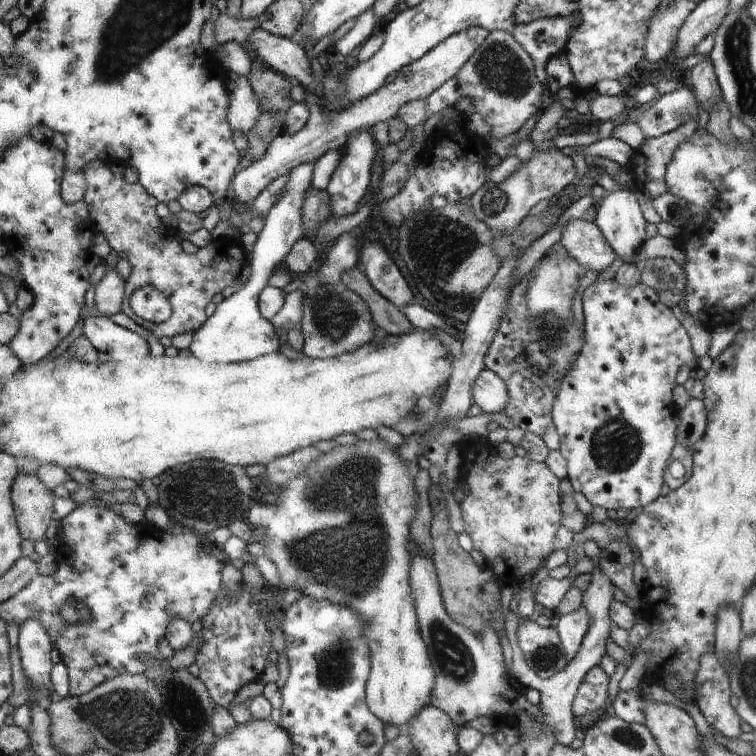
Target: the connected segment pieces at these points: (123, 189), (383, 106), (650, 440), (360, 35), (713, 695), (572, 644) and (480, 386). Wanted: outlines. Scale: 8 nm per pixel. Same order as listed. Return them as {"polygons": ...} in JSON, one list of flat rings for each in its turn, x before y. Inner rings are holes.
{"polygons":[[[100,160,92,162,85,171,86,180,88,180,88,193,84,196,84,201,88,202,88,206,92,208,92,218,96,218,96,222,100,222,100,232,103,233,109,242,112,249,116,252,124,252,128,254,128,260,132,265,131,277,127,280,127,301,123,305,123,312,126,313,132,320,140,326,150,330,152,334,161,339,166,336,170,339,178,334,185,332,196,333,207,320,205,308,212,298,218,293,222,293,226,286,232,286,234,290,240,288,240,272,244,265,245,251,240,247,240,244,232,242,234,248,234,256,228,258,224,256,224,252,217,246,215,239,208,246,200,248,196,254,186,254,181,247,177,237,170,238,164,235,166,223,158,216,158,198,153,196,140,181,135,184,130,184,126,178,118,177,106,163],[148,286,156,286,158,290,162,290,174,308,174,316,170,320,162,323,152,323,144,318,141,318,133,310,130,302,133,295,142,288]],[[478,26,469,27,460,33,452,34,446,38,440,45,436,46,431,53,427,53,419,61,412,62,411,65,401,69,395,80,384,86,380,86,374,94,370,94,368,98,360,98,356,102,346,104,342,110,338,112,330,112,322,110,322,106,318,106,317,99,309,97,304,100,310,106,310,120,306,122,300,132,294,135,279,135,272,138,271,146,268,146,267,153,260,160,252,161,252,164,244,168,232,178,231,197,235,201,242,201,244,204,252,205,256,197,274,180,284,175,288,171,292,171,302,162,318,161,328,150,343,150,344,144,354,138,356,134,368,130,370,126,375,126,378,122,390,121,395,118,399,110,407,105,408,102,414,100,426,101,436,89,440,88,445,82,454,78,460,68,464,66,468,58,476,53,487,38,491,36,491,32]],[[615,278,594,282,584,290,582,307,584,346,564,376,554,403,559,450,568,469,567,486,580,492,592,507,599,506,607,511,624,508,636,513,660,497,666,460,676,445,676,424,672,420,676,374,682,366,694,370,698,360,694,362,690,336,650,286,639,283,630,288,622,286]],[[374,6,368,8,366,12,358,16,356,23,354,24,350,32,346,32,340,40,336,43,335,47,344,57,348,59,347,65,352,65,358,61,358,59,352,59,349,57,350,52,357,46,362,46,374,32,374,27,378,21,376,14,374,14]],[[714,651,700,658,699,670,694,678,694,692,694,703,710,727,724,738,737,740,742,733,741,719,730,704,732,692,728,673]],[[578,608,575,612,554,617,556,631,563,642,563,651,567,661,572,660,579,652,582,640,588,632,588,612,584,608]],[[487,369,478,374,472,386,472,398,487,417,495,412,502,412,508,406,508,388,494,372]]]}

